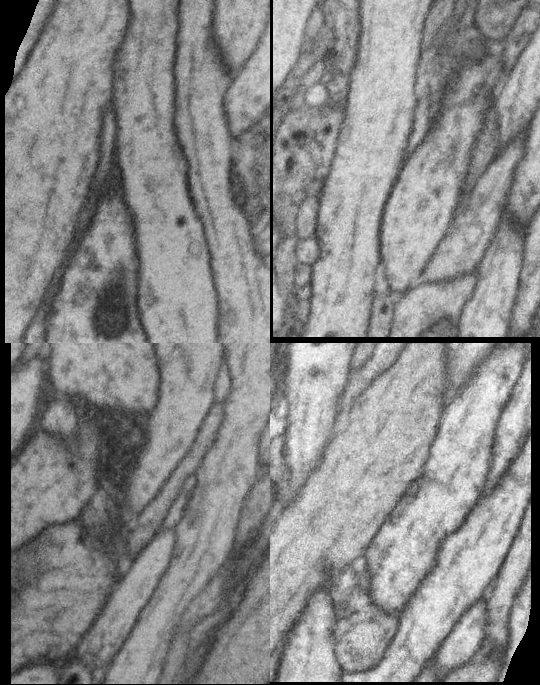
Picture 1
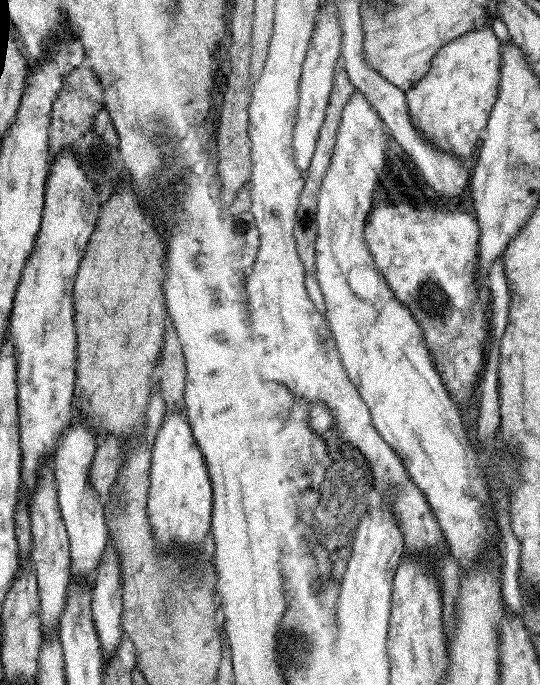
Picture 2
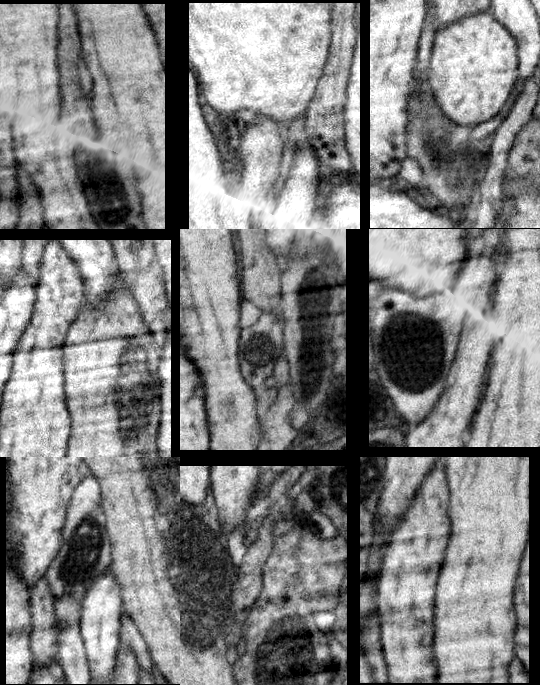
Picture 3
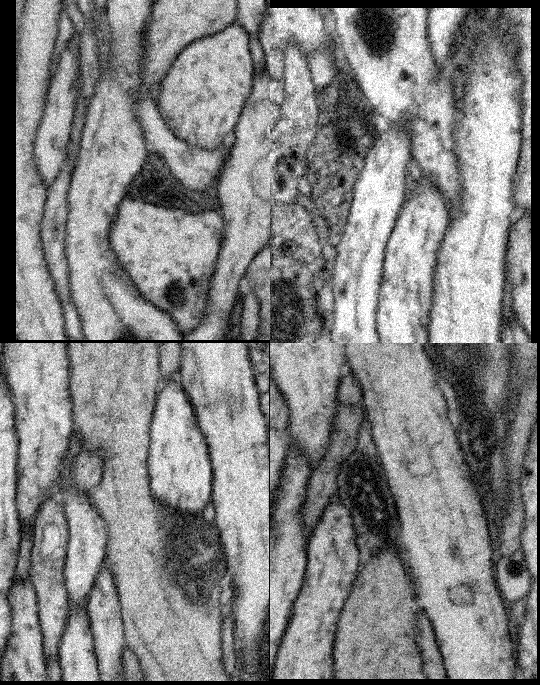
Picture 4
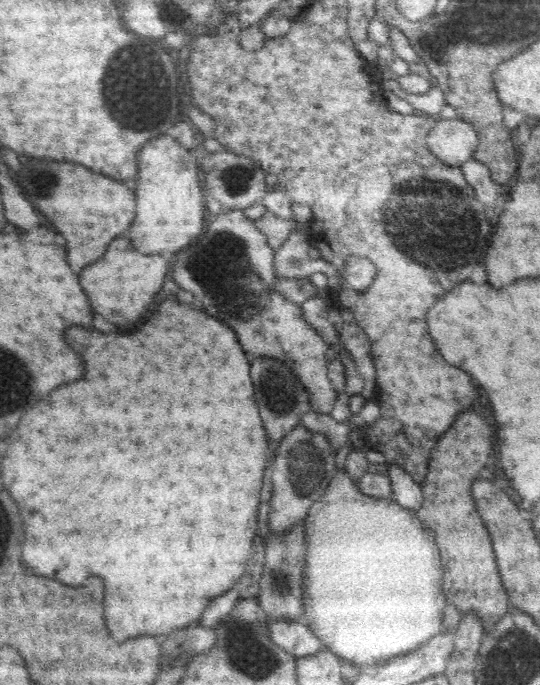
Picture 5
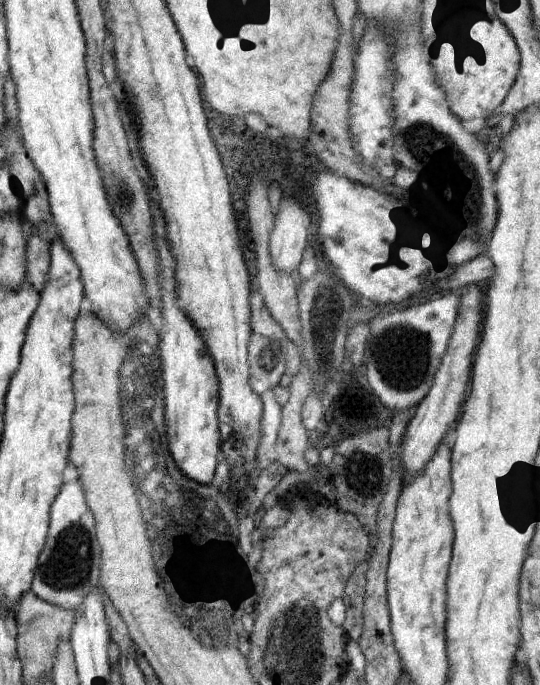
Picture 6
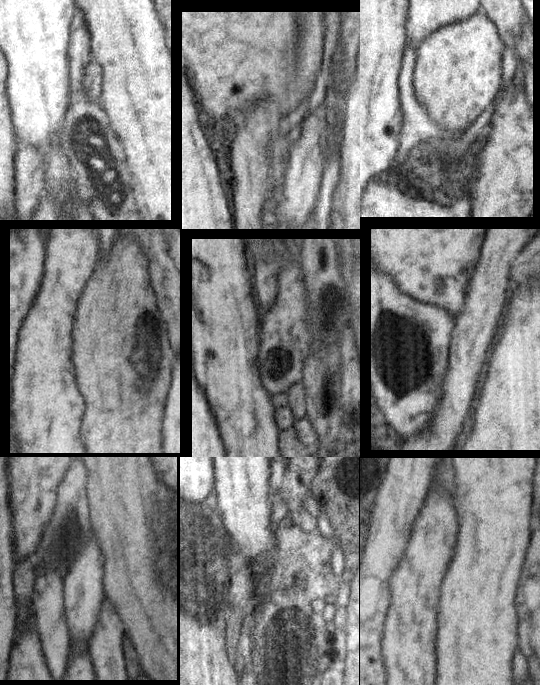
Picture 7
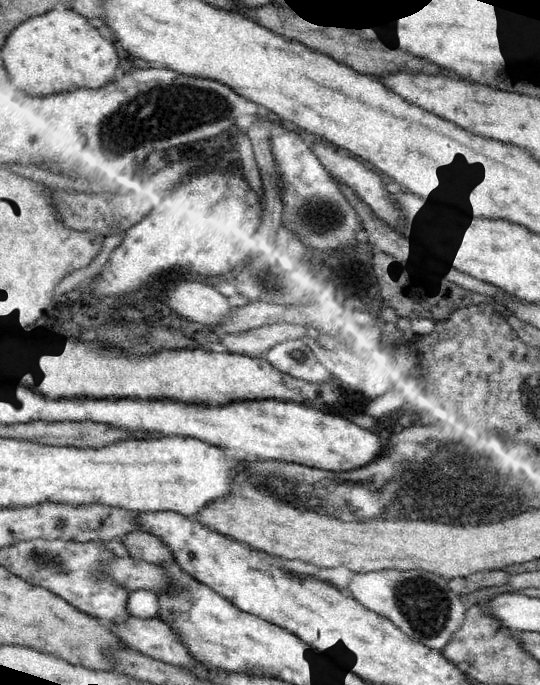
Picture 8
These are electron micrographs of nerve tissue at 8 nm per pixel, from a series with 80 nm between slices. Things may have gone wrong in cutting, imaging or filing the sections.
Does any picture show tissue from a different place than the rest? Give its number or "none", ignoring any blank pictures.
5

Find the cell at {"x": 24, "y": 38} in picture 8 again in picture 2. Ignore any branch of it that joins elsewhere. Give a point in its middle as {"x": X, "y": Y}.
{"x": 448, "y": 108}

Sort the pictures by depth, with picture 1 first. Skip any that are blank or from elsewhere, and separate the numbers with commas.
1, 2, 4, 7, 3, 6, 8

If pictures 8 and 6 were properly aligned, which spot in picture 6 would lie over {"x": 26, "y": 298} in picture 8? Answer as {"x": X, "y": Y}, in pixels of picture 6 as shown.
{"x": 238, "y": 91}

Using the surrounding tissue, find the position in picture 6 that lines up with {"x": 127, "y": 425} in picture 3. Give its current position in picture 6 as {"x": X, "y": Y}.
{"x": 130, "y": 410}

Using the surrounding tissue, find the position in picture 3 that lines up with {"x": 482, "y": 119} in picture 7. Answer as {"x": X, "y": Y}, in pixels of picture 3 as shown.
{"x": 492, "y": 127}

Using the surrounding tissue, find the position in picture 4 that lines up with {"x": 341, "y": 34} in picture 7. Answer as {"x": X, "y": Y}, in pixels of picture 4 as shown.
{"x": 84, "y": 20}

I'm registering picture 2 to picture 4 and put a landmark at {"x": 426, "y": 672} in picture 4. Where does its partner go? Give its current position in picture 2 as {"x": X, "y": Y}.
{"x": 161, "y": 343}

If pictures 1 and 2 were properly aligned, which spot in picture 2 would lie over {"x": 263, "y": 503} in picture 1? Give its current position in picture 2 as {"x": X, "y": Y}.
{"x": 230, "y": 178}

